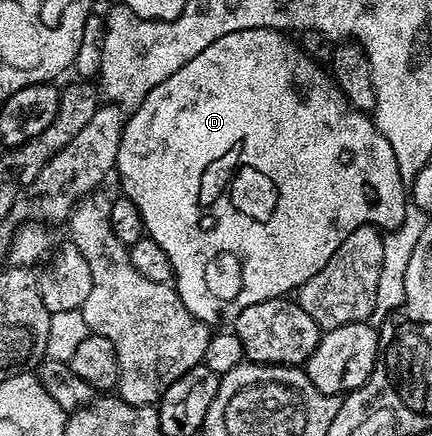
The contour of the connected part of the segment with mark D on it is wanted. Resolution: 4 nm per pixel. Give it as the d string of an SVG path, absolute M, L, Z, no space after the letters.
M252 28L235 30L235 34L223 34L223 38L211 42L207 50L195 54L191 62L179 66L171 78L159 82L155 90L148 92L139 107L128 113L125 128L121 132L115 169L115 176L121 179L120 191L139 210L145 236L154 240L167 256L172 272L171 284L181 299L181 305L206 326L228 325L247 306L284 297L323 270L331 254L335 254L341 245L342 236L337 232L325 232L325 228L317 228L317 232L305 232L305 224L297 224L297 220L305 220L305 212L313 212L309 220L325 220L325 212L337 212L337 224L341 224L341 208L344 206L345 224L351 230L366 227L367 222L372 222L381 230L397 230L405 218L407 184L399 174L395 150L389 148L380 127L366 113L350 108L332 75L326 69L324 72L321 69L324 67L318 61L312 60L285 36L288 35L284 31L275 28Z

